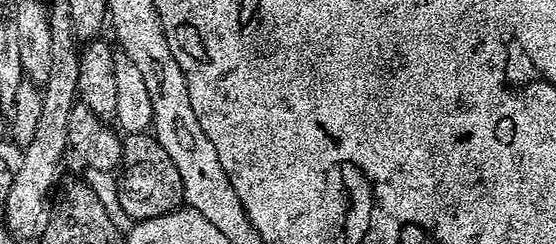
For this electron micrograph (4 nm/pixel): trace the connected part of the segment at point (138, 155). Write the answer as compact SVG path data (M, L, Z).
M150 131L126 133L122 137L122 142L121 162L117 169L117 197L121 200L122 209L134 222L174 212L184 203L183 187L181 186L181 174L177 174L177 166L173 166L173 158L165 154L165 146L161 146L161 142L156 140Z

